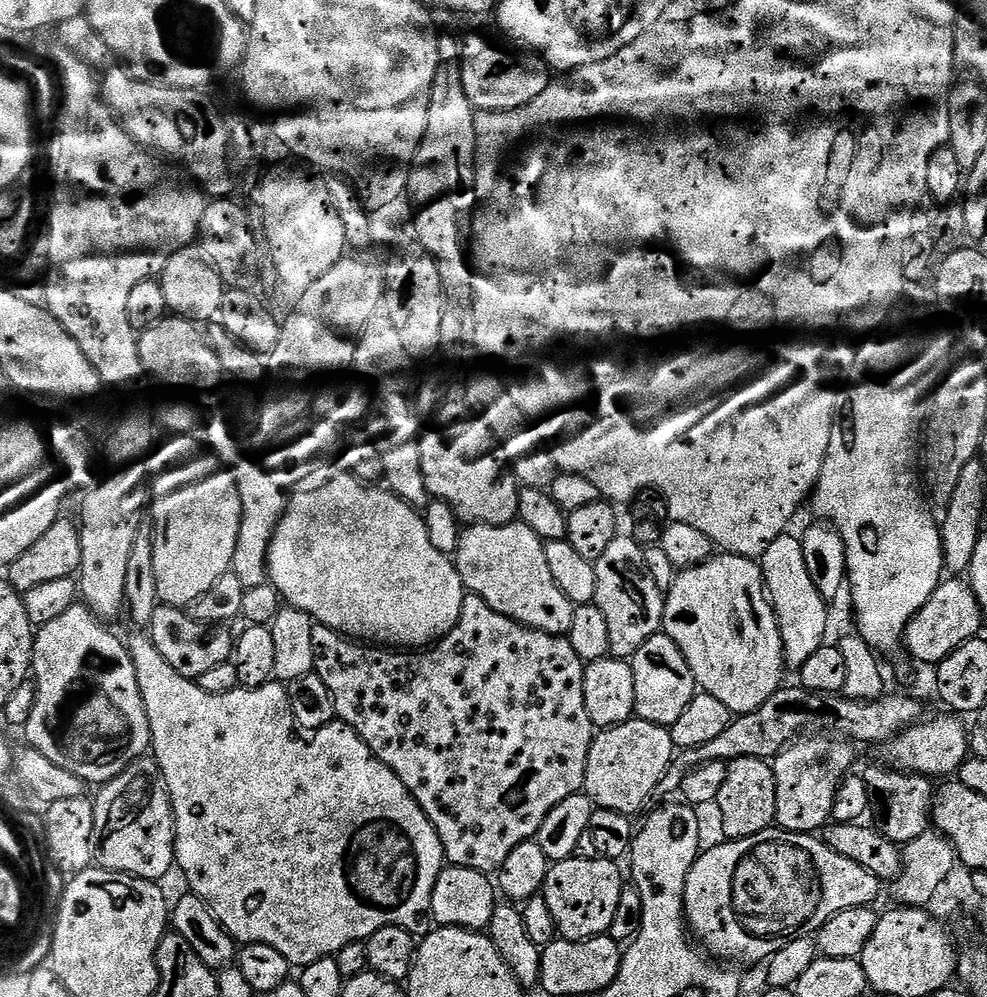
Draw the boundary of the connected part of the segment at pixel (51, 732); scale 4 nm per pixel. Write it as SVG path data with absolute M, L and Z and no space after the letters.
M78 602L54 622L39 625L32 642L36 705L23 735L28 735L30 747L46 754L54 766L78 774L89 786L109 784L152 746L134 662L125 641L108 628Z

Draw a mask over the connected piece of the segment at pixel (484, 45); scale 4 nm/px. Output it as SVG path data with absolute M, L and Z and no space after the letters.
M484 36L463 37L460 54L462 86L466 86L466 98L470 98L477 112L509 112L521 108L534 102L534 98L538 98L538 94L548 88L548 65L531 50L512 48L503 48Z

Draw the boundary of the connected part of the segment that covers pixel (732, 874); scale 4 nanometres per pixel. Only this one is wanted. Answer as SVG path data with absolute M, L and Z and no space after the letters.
M773 826L764 832L754 834L750 838L742 838L741 840L725 839L723 843L716 844L713 848L705 847L700 855L696 857L694 866L686 878L686 890L684 891L684 918L691 935L717 961L736 962L732 960L741 960L744 964L763 965L778 950L782 950L782 946L790 946L790 942L794 942L800 936L812 936L819 932L820 927L825 922L830 918L834 918L834 914L838 914L842 910L850 910L851 908L867 908L875 905L877 903L875 900L880 896L882 882L878 877L870 874L870 870L866 870L866 866L858 866L858 862L850 862L850 858L842 858L842 854L838 854L819 835L806 832L785 832L779 827Z

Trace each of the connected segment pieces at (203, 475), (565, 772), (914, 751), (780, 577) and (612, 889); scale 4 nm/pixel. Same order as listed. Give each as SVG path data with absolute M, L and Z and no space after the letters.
M176 434L168 439L172 440L166 441L161 448L159 445L146 461L150 477L150 524L152 520L150 531L152 545L154 546L154 579L158 582L158 598L161 605L184 610L195 604L197 600L200 600L218 582L218 578L222 578L222 574L230 571L232 559L234 558L234 546L238 546L238 534L240 533L240 523L242 522L242 498L238 498L238 486L234 482L231 471L207 451L204 451L205 453L200 452L201 445L191 435Z
M468 594L465 595L464 601L462 602L462 614L458 614L456 628L450 630L450 634L445 636L435 646L429 647L427 650L417 651L415 654L397 654L395 651L385 650L380 646L365 646L363 643L353 642L351 639L341 636L339 632L330 630L321 624L316 624L313 627L312 641L314 642L314 662L316 663L314 674L318 678L322 678L322 682L326 682L326 690L330 690L330 694L334 698L334 706L336 707L339 723L350 725L362 738L362 742L366 742L366 746L370 746L370 750L374 755L386 766L390 766L390 770L394 770L394 774L398 774L398 778L402 778L402 786L406 786L406 790L410 790L410 794L418 802L418 806L422 806L426 818L434 826L434 830L438 834L438 838L444 847L444 859L449 865L458 868L478 870L479 872L489 874L499 873L500 867L506 862L506 858L510 858L510 853L519 844L535 837L537 830L542 826L542 822L546 822L546 814L550 814L550 810L554 810L554 806L558 806L558 802L566 802L566 798L577 795L583 789L584 779L586 778L586 758L590 754L594 726L590 722L590 714L586 714L586 698L584 697L584 669L586 665L584 661L578 658L578 654L574 654L574 646L570 646L570 642L565 637L551 636L545 632L537 631L536 628L527 628L525 624L519 624L510 618L506 618L502 614L498 614L482 598Z
M944 715L948 716L936 716L933 720L925 718L888 741L887 763L902 772L916 772L929 778L948 778L951 772L952 775L959 773L960 765L970 756L970 728L967 723L960 721L963 719L959 715Z
M785 534L774 538L766 546L758 563L764 575L764 586L768 593L768 603L776 611L776 621L780 627L780 637L784 647L784 662L789 669L798 670L819 648L825 647L828 636L829 601L818 594L810 573L806 570L806 557L802 555L801 537Z
M580 859L555 861L549 867L542 889L546 906L550 906L550 915L556 923L556 931L566 940L589 940L605 935L614 922L618 898L626 883L625 877L620 877L621 865L617 861Z

